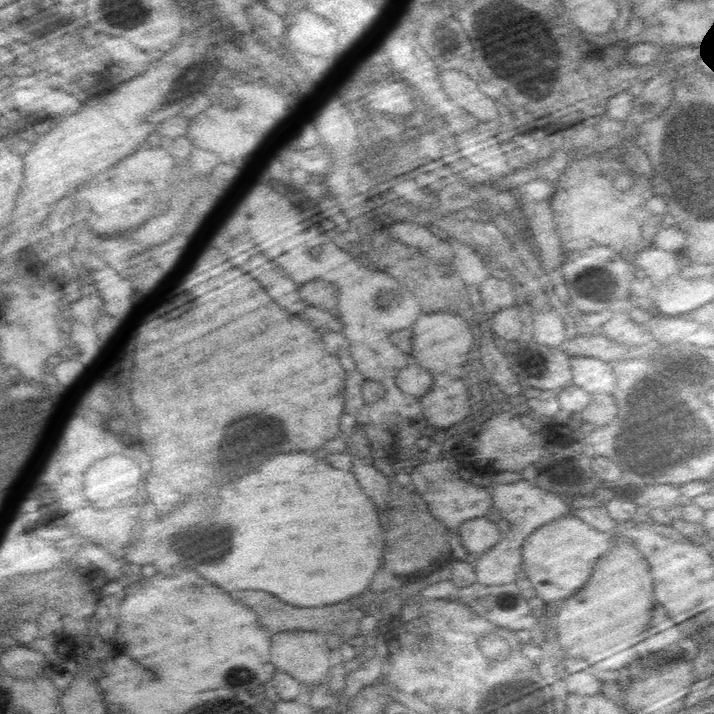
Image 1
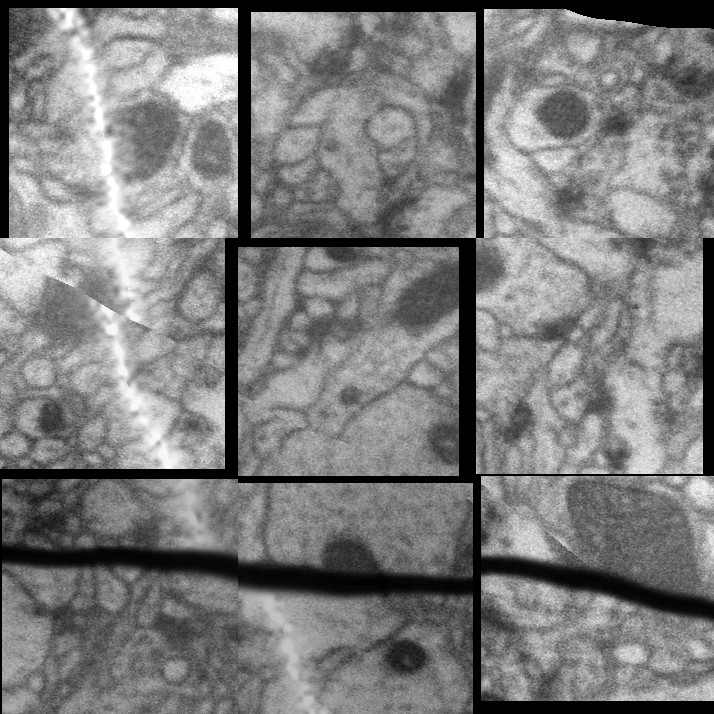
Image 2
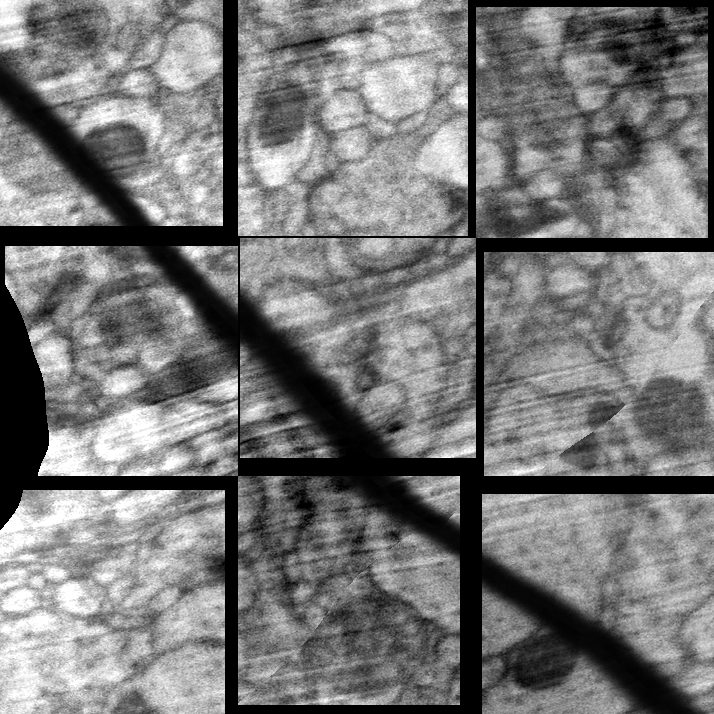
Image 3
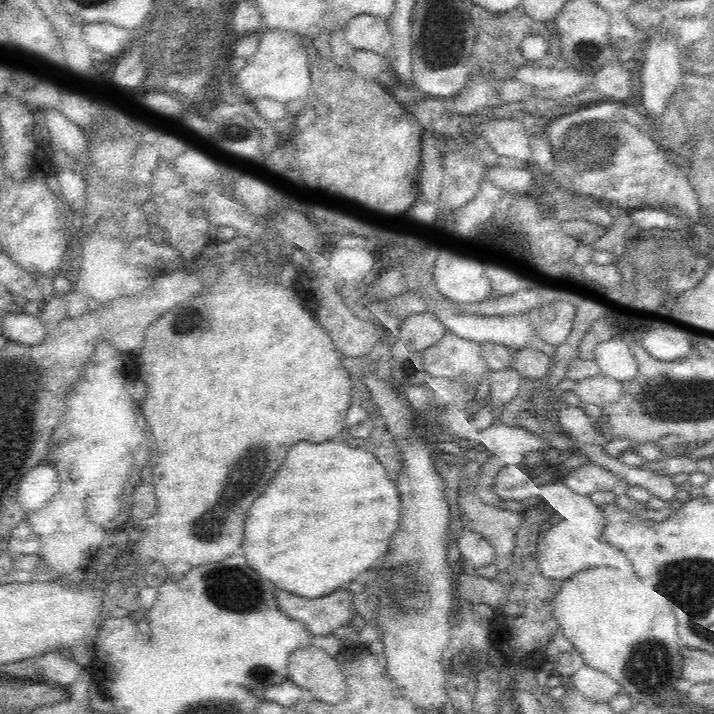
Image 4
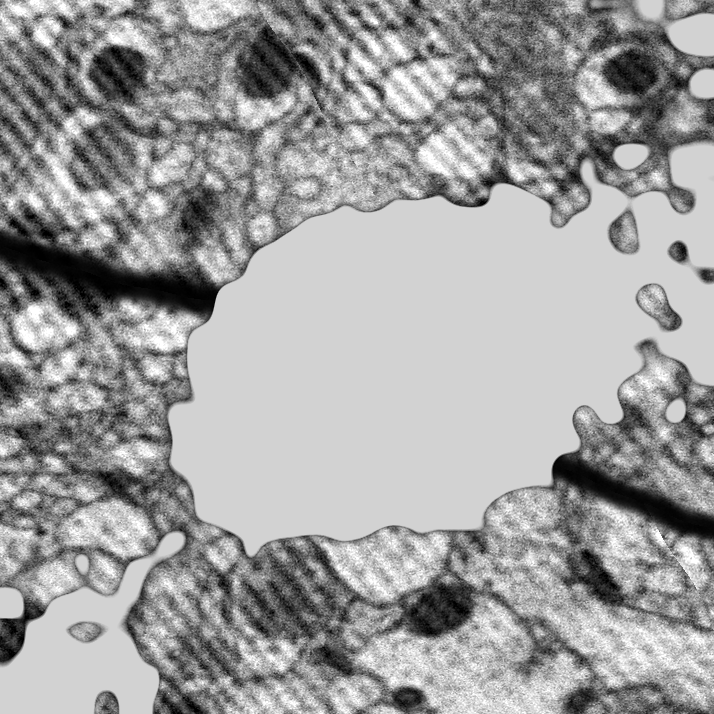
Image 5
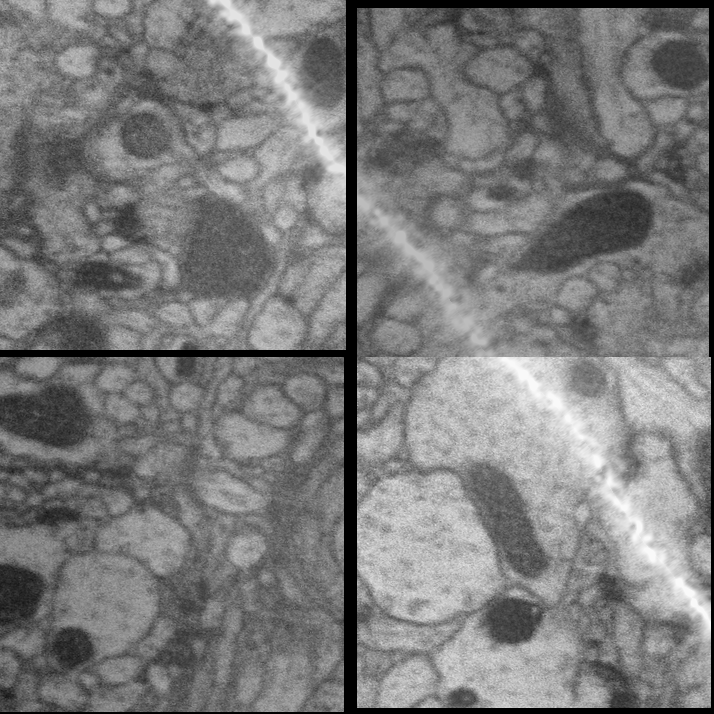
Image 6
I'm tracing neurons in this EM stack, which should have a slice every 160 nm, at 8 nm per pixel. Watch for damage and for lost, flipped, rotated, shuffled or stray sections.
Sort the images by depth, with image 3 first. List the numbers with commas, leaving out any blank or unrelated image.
3, 5, 4, 6, 2, 1

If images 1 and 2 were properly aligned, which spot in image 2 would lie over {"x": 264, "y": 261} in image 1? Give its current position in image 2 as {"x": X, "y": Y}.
{"x": 351, "y": 382}

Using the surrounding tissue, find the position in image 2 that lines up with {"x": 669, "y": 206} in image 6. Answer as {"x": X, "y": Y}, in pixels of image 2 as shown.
{"x": 534, "y": 254}

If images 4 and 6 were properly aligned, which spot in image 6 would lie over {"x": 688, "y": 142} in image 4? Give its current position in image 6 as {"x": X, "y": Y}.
{"x": 49, "y": 124}

